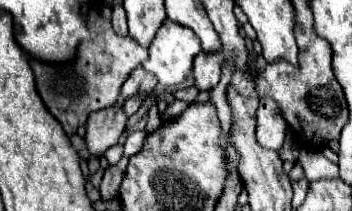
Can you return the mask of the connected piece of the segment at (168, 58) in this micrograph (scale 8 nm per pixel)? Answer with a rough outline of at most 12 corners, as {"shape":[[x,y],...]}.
{"shape":[[164,20],[144,68],[162,86],[192,70],[202,48],[190,28]]}

